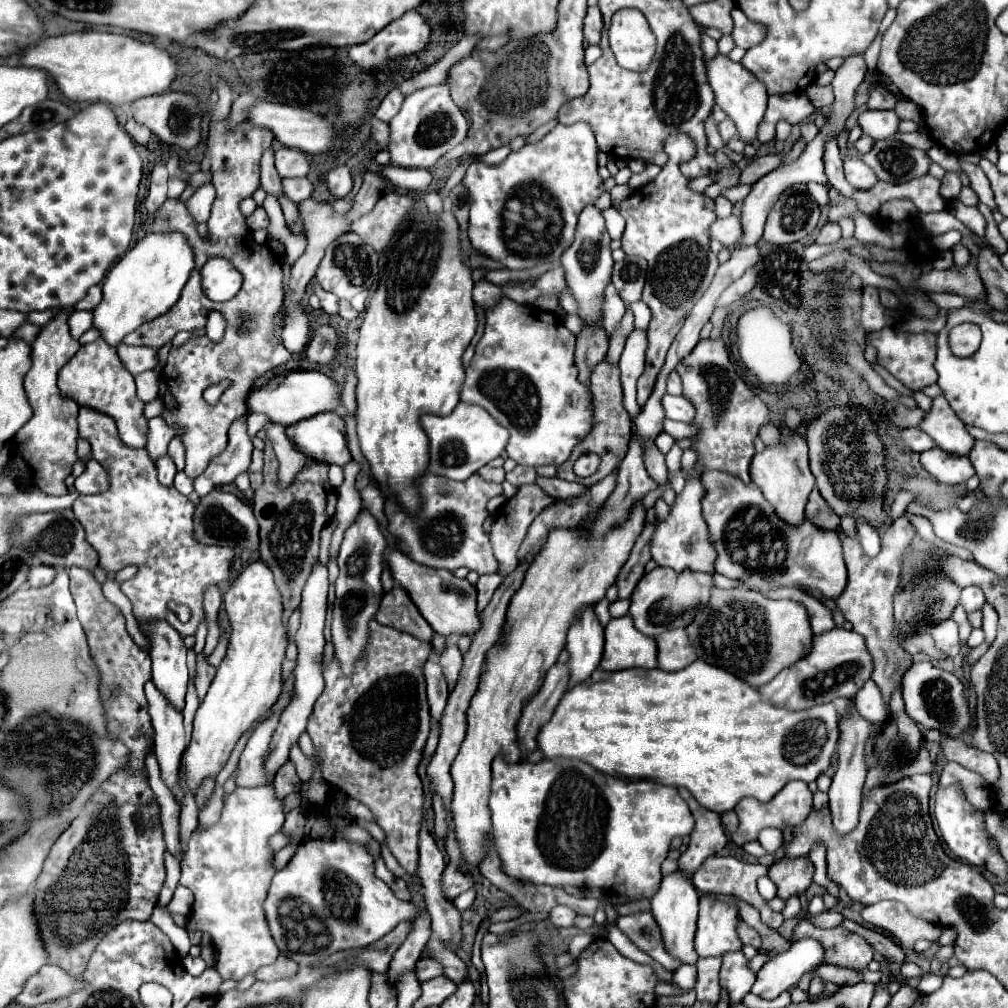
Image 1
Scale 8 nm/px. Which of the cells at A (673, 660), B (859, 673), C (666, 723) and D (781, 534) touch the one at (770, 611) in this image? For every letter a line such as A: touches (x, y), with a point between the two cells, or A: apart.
A: touches (691, 643)
B: touches (790, 666)
C: touches (728, 672)
D: touches (755, 589)

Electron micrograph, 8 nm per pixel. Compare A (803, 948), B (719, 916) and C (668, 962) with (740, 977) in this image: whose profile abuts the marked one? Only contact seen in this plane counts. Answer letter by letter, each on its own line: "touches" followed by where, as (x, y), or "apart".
A: touches (754, 982)
B: touches (730, 951)
C: apart

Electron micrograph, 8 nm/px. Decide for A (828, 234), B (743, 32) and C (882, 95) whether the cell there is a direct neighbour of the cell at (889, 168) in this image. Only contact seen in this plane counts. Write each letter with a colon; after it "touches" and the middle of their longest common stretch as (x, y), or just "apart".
A: apart
B: apart
C: apart

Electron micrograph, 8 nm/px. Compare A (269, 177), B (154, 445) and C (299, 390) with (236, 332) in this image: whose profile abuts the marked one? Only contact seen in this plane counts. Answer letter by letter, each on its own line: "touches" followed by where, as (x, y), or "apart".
A: touches (259, 165)
B: touches (167, 423)
C: touches (245, 401)

